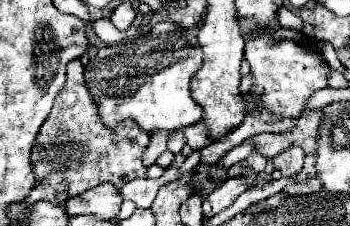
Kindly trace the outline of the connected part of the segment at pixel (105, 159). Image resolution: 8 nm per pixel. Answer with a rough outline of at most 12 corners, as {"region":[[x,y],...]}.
{"region":[[80,59],[36,137],[26,197],[146,177],[148,133],[106,131]]}

